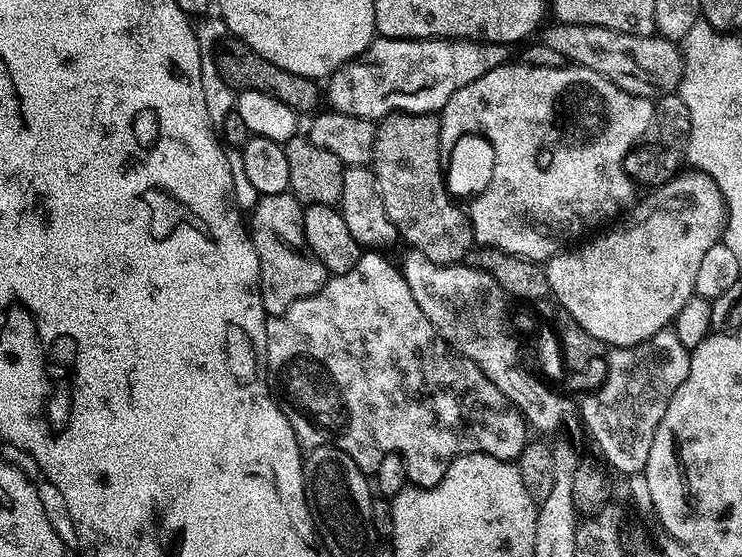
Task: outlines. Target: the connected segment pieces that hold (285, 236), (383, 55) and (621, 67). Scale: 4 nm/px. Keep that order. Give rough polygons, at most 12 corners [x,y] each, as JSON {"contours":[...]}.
{"contours":[[[291,191],[260,196],[250,235],[268,316],[330,274]],[[377,38],[326,80],[342,114],[439,113],[509,45]],[[552,22],[538,42],[635,96],[679,87],[683,57],[661,36]]]}

